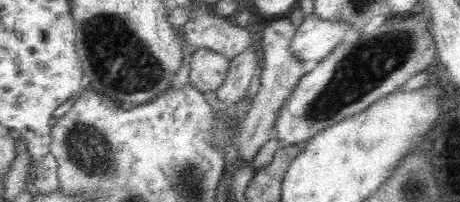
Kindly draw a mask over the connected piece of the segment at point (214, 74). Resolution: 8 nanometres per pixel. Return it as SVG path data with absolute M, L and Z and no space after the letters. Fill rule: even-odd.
M199 47L190 58L189 84L200 93L216 91L229 73L231 61L221 53Z

